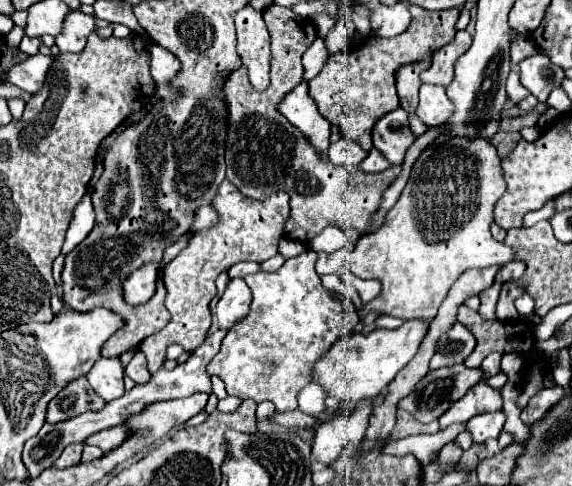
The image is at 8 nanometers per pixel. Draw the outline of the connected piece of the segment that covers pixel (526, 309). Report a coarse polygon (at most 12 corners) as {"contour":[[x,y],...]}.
{"contour":[[527,293],[515,301],[520,316],[534,314],[534,299]]}

